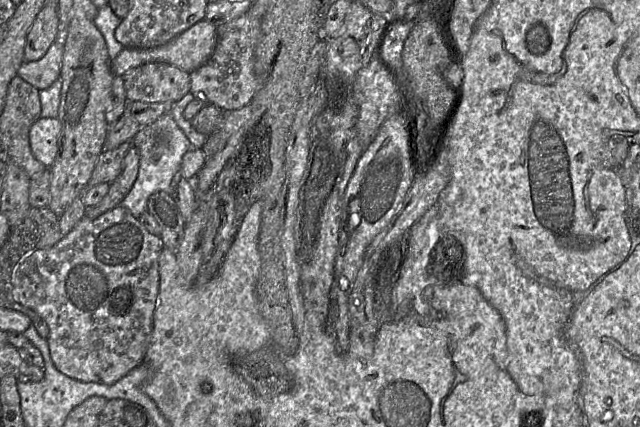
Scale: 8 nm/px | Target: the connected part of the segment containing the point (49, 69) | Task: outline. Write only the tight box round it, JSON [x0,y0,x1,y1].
[17,35,63,90]

